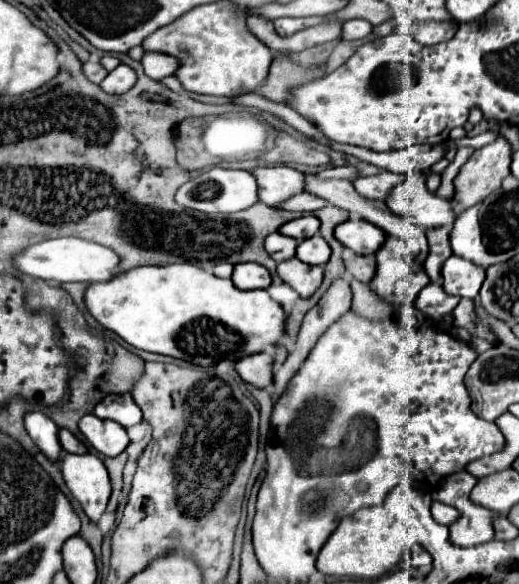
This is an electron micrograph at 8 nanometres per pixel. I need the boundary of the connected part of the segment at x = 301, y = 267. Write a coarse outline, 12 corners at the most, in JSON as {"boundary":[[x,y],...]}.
{"boundary":[[298,258],[278,264],[278,276],[302,298],[322,284],[322,266]]}

